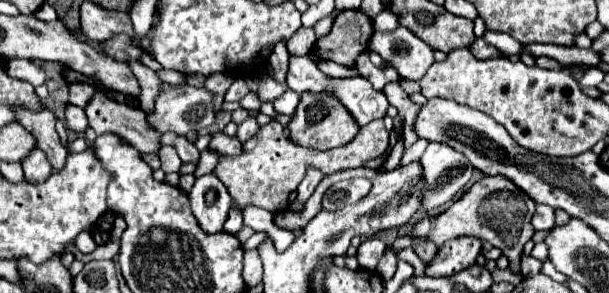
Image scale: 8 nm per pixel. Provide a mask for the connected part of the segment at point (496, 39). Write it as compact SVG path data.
M486 29L482 39L484 39L488 45L498 47L504 55L518 55L518 53L522 53L522 45L520 45L518 41L510 39L510 35L504 35L504 33L496 33L496 31Z

